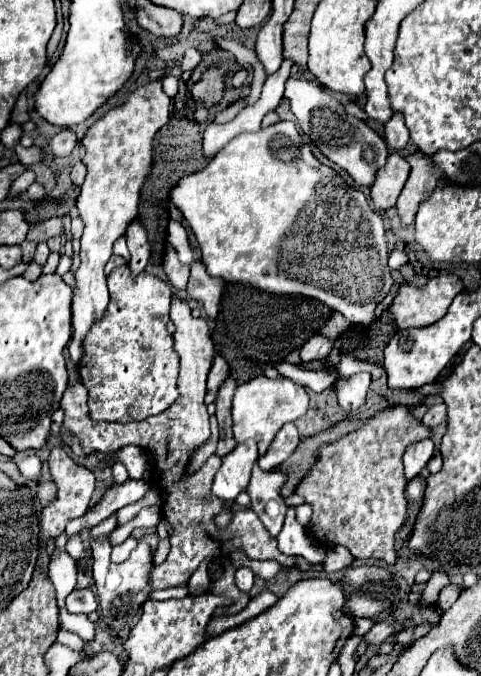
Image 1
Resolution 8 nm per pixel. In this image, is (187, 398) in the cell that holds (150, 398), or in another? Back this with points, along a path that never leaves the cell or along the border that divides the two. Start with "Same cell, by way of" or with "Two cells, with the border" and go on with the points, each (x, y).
Two cells, with the border (101, 421), (121, 424), (145, 421), (154, 415), (159, 415), (174, 403), (178, 398), (179, 357), (176, 351), (174, 351), (173, 344)

